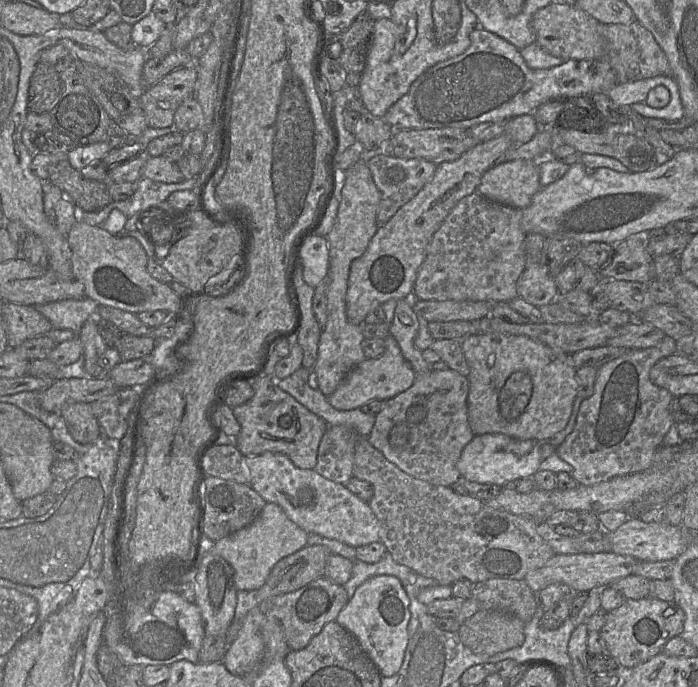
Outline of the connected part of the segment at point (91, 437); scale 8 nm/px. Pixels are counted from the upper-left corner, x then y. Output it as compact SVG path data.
M68 403L60 410L70 435L80 444L93 443L100 434L100 426L89 404Z

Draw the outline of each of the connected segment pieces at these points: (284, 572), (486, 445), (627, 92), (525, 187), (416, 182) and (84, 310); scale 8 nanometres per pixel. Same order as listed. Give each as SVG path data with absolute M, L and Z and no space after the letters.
M314 545L306 546L296 553L280 560L271 570L266 583L256 591L257 606L259 602L269 597L296 591L318 578L325 577L326 561L330 555L331 551L327 547Z
M495 433L474 435L462 450L456 467L460 476L467 480L504 486L506 483L520 478L533 478L533 475L539 470L541 462L541 442L520 440Z
M657 75L650 78L616 84L607 92L607 96L616 106L630 106L634 103L646 102L647 95L651 88L657 85L667 87L670 75Z
M517 159L504 161L487 170L477 192L501 204L524 209L541 188L536 162Z
M376 155L367 163L373 181L380 193L377 210L377 223L386 224L396 212L410 201L434 176L437 165L419 158L397 158L387 155Z
M88 297L67 299L34 306L49 320L53 329L79 332L89 318L97 316L99 304Z

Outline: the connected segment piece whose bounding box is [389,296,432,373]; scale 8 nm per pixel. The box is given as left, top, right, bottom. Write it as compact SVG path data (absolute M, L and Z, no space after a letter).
M414 296L397 301L394 318L389 325L389 334L393 336L407 362L416 373L427 373L431 367L424 360L422 351L415 347L414 340L419 329L419 320L413 309Z

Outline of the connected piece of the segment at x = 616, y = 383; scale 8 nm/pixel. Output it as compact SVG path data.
M665 335L655 346L630 350L598 368L593 394L581 402L574 429L555 451L572 466L572 477L578 485L594 485L616 476L641 472L651 466L656 450L675 420L670 412L674 396L653 384L649 372L659 360L674 353L676 341Z

